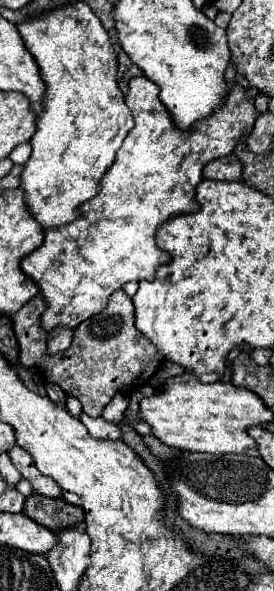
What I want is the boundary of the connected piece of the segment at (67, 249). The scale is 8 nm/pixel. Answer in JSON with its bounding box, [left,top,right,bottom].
[20,78,258,332]

